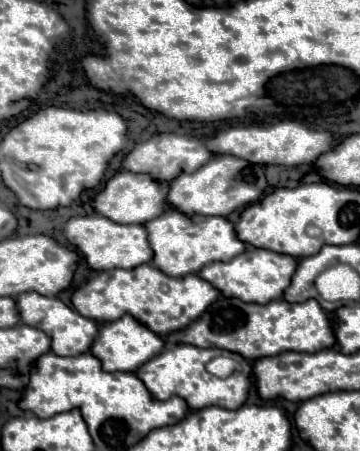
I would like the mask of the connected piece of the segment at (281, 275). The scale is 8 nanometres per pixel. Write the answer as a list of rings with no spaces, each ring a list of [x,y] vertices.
[[[247,245],[247,249],[241,255],[237,255],[235,259],[231,259],[227,263],[221,263],[221,261],[211,263],[199,275],[205,281],[209,281],[213,287],[217,287],[225,297],[237,295],[237,299],[245,299],[247,303],[269,303],[273,299],[283,297],[283,291],[289,287],[297,265],[299,265],[299,261],[291,255]]]

